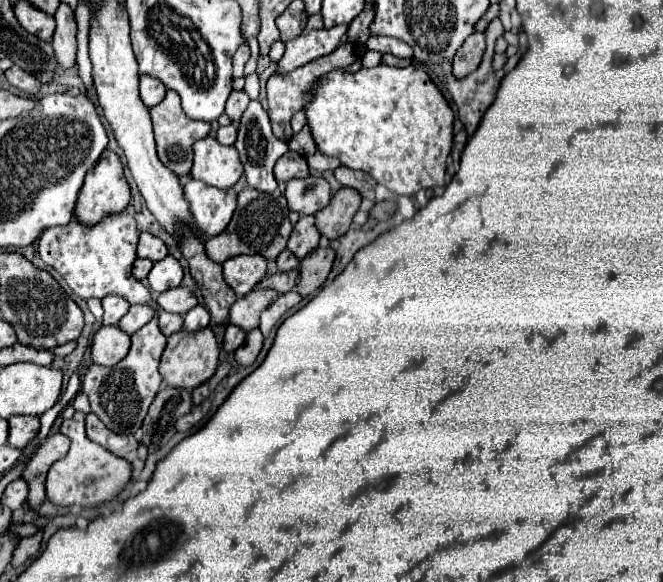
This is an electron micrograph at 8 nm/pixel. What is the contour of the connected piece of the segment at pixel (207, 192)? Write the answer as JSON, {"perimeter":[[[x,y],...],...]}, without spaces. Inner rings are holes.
{"perimeter":[[[190,179],[184,185],[184,199],[190,203],[190,213],[196,227],[208,237],[220,235],[236,209],[234,189],[218,189],[196,179]]]}

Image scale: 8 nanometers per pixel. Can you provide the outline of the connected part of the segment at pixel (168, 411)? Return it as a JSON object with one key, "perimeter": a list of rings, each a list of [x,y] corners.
{"perimeter":[[[164,387],[152,401],[148,415],[142,423],[142,443],[148,451],[156,451],[158,447],[166,445],[168,439],[174,435],[174,423],[178,417],[186,415],[192,409],[192,397],[188,389],[178,387]]]}

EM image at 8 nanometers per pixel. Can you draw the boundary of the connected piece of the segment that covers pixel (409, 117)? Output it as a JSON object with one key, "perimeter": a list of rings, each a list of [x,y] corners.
{"perimeter":[[[378,65],[374,69],[362,67],[356,73],[348,73],[346,69],[334,69],[322,75],[318,81],[314,81],[308,93],[310,101],[306,101],[302,111],[306,113],[310,133],[320,153],[336,157],[342,165],[350,169],[366,171],[380,185],[388,187],[388,191],[396,195],[412,197],[418,189],[444,185],[446,159],[450,155],[454,135],[452,133],[454,113],[424,69],[418,69],[414,65],[410,67]]]}

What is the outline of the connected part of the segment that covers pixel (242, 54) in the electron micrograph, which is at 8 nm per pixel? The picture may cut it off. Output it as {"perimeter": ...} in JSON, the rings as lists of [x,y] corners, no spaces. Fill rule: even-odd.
{"perimeter":[[[242,43],[240,49],[234,55],[234,77],[240,77],[244,73],[244,67],[248,63],[248,59],[250,59],[250,49],[248,49],[246,43]]]}

